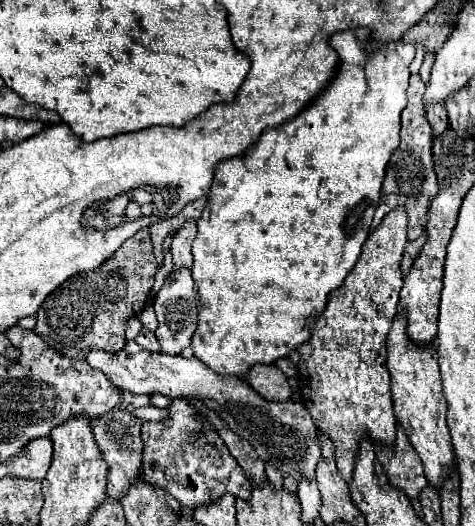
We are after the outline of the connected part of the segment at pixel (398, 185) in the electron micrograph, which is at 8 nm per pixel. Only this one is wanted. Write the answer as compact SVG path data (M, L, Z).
M418 73L410 75L408 107L402 111L402 131L400 131L402 143L394 151L394 155L386 167L386 177L382 183L382 199L380 199L380 205L378 205L374 221L372 221L372 229L374 229L388 211L392 211L394 207L404 207L406 215L408 215L408 239L410 241L418 239L424 233L430 201L438 193L438 179L434 173L432 151L430 151L432 149L432 127L426 121L424 103L422 103L424 91L426 91L426 85L420 79L420 75Z

